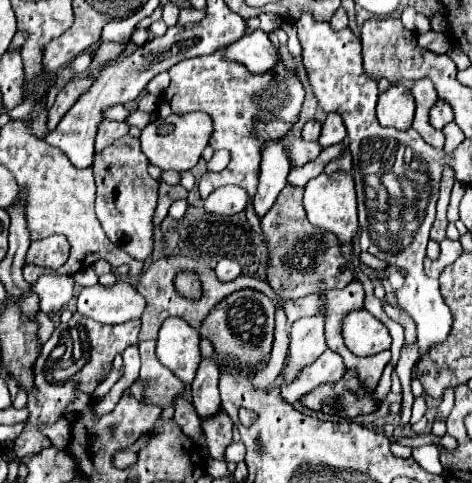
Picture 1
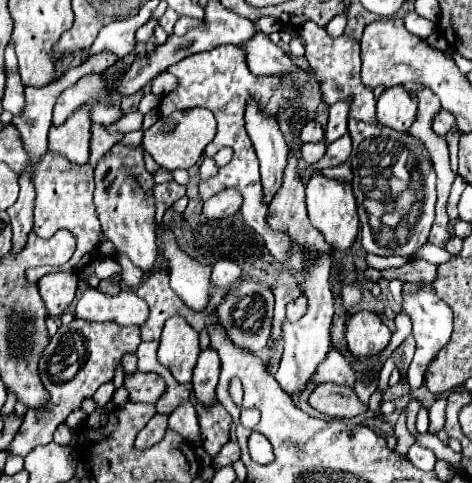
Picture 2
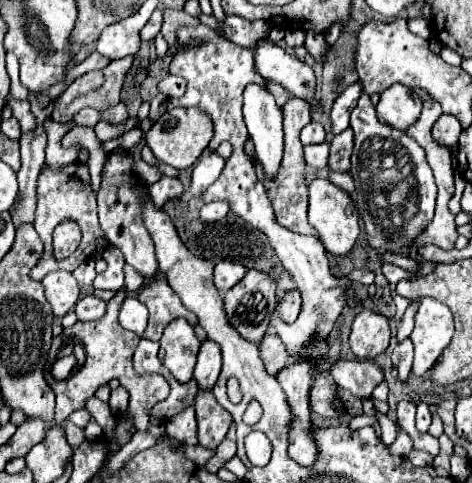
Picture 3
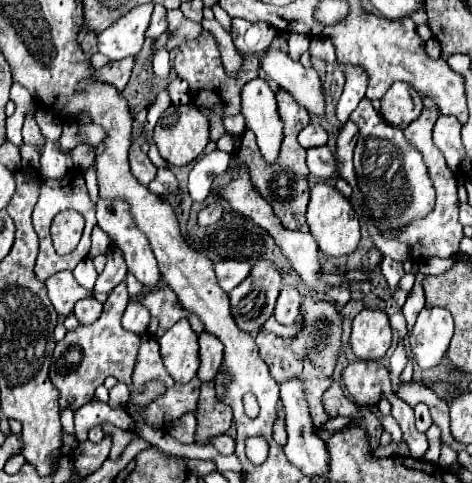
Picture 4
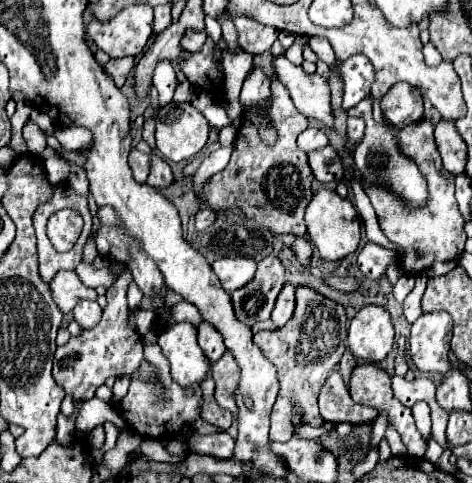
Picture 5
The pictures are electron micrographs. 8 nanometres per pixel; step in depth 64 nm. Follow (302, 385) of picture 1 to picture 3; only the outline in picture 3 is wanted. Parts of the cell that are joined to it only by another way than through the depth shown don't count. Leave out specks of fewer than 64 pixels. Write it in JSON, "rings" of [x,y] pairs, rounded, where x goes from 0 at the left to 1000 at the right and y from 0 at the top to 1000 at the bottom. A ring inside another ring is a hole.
{"rings":[[[716,745],[699,770],[720,803],[763,828],[788,828],[792,803],[814,787],[814,766],[788,745]]]}

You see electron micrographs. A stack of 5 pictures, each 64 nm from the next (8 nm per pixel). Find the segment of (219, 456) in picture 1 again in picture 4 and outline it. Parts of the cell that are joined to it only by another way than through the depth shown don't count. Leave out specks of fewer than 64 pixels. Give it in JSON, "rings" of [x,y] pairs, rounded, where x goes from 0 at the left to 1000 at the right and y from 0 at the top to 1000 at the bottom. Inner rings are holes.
{"rings":[[[449,791],[428,795],[415,865],[419,865],[419,890],[415,890],[419,919],[436,919],[449,903],[475,899],[492,878],[492,849],[479,836],[462,832]]]}

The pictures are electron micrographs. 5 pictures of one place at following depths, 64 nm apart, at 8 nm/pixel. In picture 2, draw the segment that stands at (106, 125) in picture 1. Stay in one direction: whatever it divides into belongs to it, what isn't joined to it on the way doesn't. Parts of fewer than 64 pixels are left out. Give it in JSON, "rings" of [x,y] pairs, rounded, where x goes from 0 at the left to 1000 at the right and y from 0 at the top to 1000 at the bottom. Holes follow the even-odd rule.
{"rings":[[[199,257],[195,261],[195,298],[191,298],[191,331],[186,340],[195,348],[203,348],[203,340],[212,335],[212,327],[258,286],[258,277],[229,277],[220,273],[216,257]]]}

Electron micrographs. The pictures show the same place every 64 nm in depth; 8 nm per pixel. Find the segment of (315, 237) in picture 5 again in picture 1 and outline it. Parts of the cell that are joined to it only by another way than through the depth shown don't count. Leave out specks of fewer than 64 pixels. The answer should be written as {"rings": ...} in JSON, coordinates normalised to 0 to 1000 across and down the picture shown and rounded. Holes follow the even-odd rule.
{"rings":[[[710,356],[703,362],[678,360],[661,369],[644,389],[644,431],[653,455],[691,480],[703,480],[720,505],[742,505],[758,480],[754,398],[750,398],[750,371],[744,358]]]}

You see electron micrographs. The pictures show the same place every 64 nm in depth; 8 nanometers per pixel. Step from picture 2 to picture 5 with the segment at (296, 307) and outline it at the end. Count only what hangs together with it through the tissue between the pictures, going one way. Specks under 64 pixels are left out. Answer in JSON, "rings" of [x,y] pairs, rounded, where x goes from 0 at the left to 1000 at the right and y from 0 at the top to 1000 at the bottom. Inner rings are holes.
{"rings":[[[602,588],[602,596],[597,596],[589,621],[585,621],[585,634],[576,642],[572,663],[585,675],[602,675],[619,658],[619,646],[623,646],[623,592],[619,588]]]}

